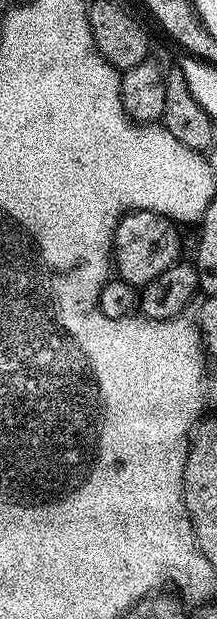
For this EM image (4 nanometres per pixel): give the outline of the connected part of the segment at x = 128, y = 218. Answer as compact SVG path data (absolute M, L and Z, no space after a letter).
M131 211L124 214L115 226L113 244L113 267L118 278L141 289L149 281L153 281L153 277L165 273L165 269L180 262L178 230L180 228L166 215L158 215L152 211Z

